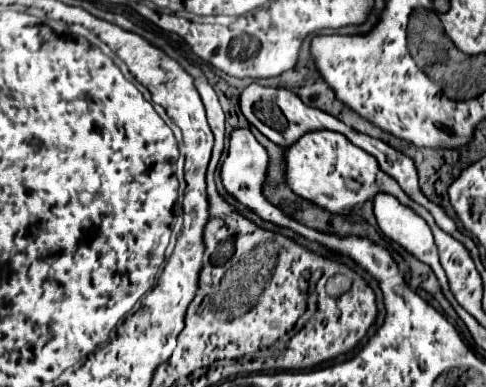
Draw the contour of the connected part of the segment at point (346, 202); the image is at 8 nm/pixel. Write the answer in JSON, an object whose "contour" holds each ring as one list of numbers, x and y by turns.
{"contour":[[315,130,303,134,295,144,291,144,291,148,285,148,283,160,287,188,291,188,299,198,331,214,349,216,381,192,393,194,399,202,411,202,411,198,399,188,399,184,391,176,383,174,371,154,351,144,345,136,341,138,341,146,337,146,337,132,331,130]]}

